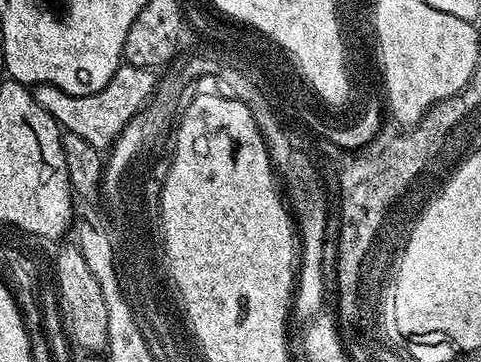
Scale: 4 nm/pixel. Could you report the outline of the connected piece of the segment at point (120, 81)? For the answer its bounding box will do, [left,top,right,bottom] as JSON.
[33,64,156,151]

